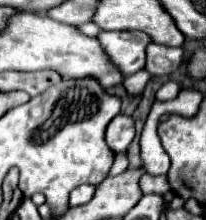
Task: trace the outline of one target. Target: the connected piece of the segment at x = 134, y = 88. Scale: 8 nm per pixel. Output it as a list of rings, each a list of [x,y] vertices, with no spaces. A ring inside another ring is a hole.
[[[139,70],[137,74],[133,74],[133,76],[129,76],[129,78],[125,80],[125,88],[127,88],[129,94],[139,94],[139,92],[143,92],[143,88],[145,88],[145,84],[147,84],[149,80],[151,80],[151,76],[149,76],[147,72]]]

